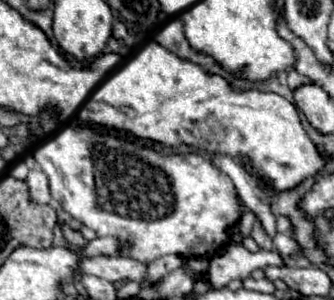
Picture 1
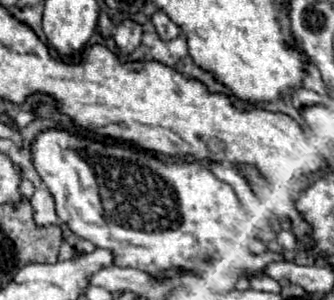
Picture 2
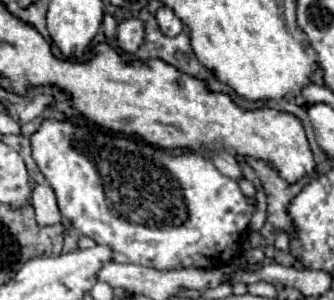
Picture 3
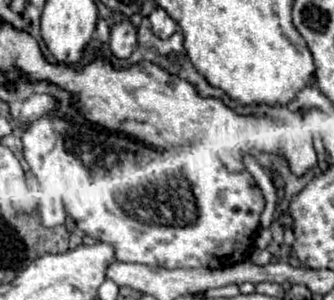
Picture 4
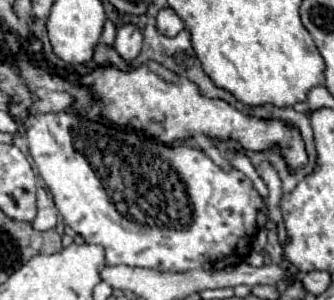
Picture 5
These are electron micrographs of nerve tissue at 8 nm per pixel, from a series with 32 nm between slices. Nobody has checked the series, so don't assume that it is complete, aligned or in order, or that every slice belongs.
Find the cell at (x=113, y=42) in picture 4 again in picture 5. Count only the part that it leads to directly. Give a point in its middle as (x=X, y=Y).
(x=129, y=40)

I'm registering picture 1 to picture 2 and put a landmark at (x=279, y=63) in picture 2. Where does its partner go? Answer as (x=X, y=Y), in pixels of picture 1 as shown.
(x=276, y=49)

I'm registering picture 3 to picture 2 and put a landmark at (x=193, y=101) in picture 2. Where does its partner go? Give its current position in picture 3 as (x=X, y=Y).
(x=197, y=97)

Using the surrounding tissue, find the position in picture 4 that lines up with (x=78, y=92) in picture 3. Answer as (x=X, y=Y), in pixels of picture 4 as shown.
(x=71, y=93)

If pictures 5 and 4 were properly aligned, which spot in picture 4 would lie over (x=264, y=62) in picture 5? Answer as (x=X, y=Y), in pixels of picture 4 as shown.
(x=257, y=63)

